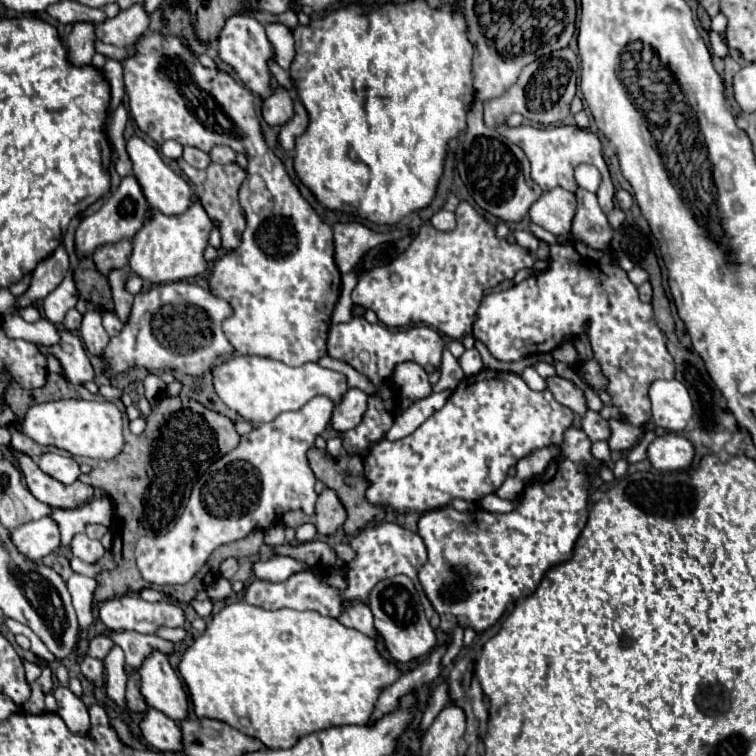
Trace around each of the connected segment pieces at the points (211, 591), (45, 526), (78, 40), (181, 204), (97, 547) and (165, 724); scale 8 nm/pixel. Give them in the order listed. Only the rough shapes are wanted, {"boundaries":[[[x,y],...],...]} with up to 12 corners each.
{"boundaries":[[[218,578],[206,588],[212,600],[230,596],[232,586],[226,578]],[[52,518],[16,528],[12,542],[30,560],[60,546]],[[80,22],[64,40],[68,62],[88,66],[94,26]],[[142,138],[126,142],[148,206],[184,212],[192,188]],[[76,534],[70,550],[84,562],[98,562],[106,552],[100,540]],[[150,708],[140,724],[160,752],[182,752],[180,726]]]}

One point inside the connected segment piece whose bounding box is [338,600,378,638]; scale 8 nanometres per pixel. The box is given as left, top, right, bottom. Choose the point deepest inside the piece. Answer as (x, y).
(358, 616)

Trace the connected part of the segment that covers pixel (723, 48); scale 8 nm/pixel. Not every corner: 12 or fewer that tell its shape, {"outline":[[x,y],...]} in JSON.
{"outline":[[709,32],[710,47],[718,57],[728,54],[728,47],[716,32]]}

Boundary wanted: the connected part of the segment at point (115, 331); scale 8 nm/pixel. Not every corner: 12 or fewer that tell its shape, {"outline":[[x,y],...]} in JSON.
{"outline":[[112,312],[102,316],[108,336],[118,336],[124,328],[122,320]]}

